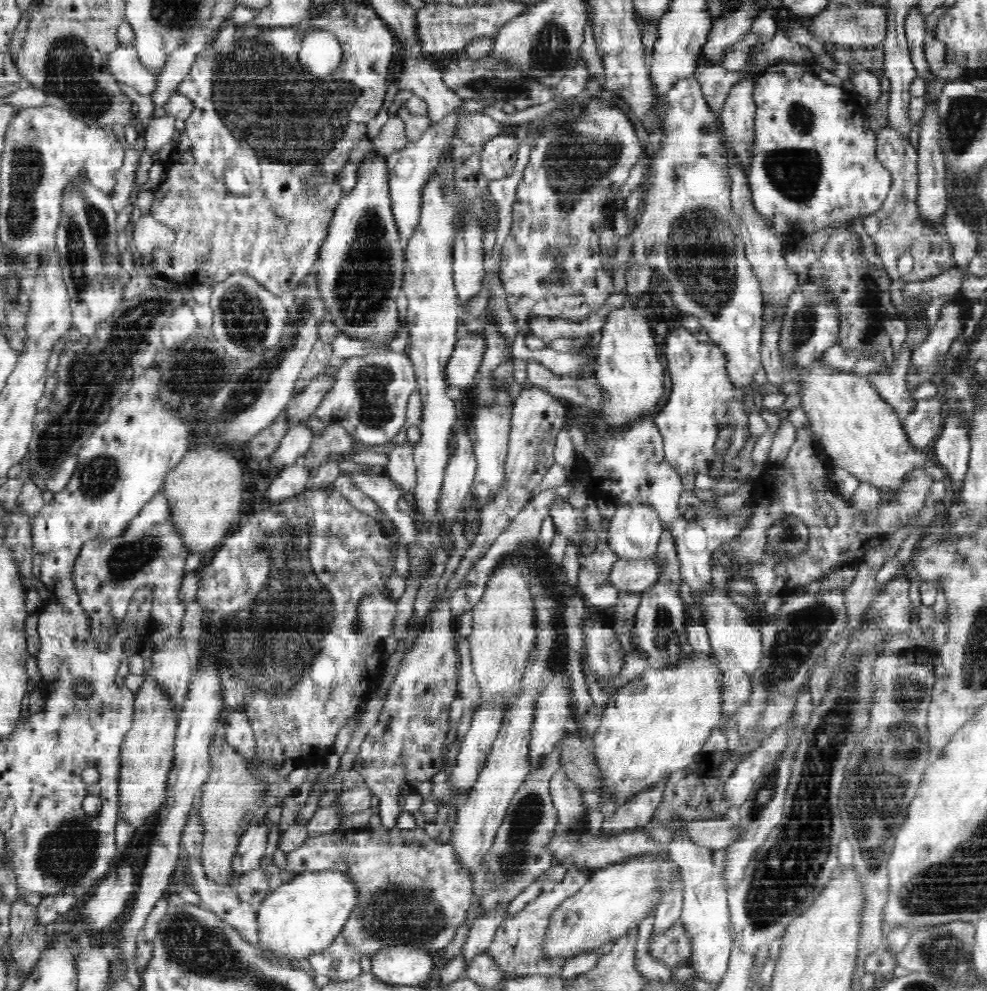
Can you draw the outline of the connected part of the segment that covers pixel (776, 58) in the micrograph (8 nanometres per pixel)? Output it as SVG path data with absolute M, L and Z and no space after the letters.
M778 28L772 40L768 41L757 53L753 54L749 65L768 65L784 61L803 65L815 62L814 54L808 46L792 42L782 28Z

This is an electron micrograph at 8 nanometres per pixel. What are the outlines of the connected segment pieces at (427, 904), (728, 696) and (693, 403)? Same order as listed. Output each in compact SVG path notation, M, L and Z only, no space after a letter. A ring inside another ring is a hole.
M381 827L380 830L370 830L370 832L364 832L364 834L366 834L366 838L362 840L362 836L360 836L360 842L358 842L358 840L354 838L354 836L358 836L358 834L356 834L353 829L333 829L330 832L319 831L318 834L309 833L294 850L285 852L286 862L284 862L284 870L286 870L286 872L292 872L292 874L296 874L296 876L309 872L336 871L346 877L346 880L354 885L354 889L356 889L357 893L356 907L350 912L340 937L343 938L343 942L346 946L350 946L351 949L356 951L360 958L363 956L371 957L380 950L390 946L420 948L428 952L429 950L445 948L452 941L452 938L454 938L458 926L463 922L463 918L465 918L468 910L471 908L472 897L472 885L470 885L472 884L472 876L466 876L466 873L462 873L462 869L458 868L458 865L455 864L454 849L451 848L450 843L440 842L432 838L424 828L385 829Z
M714 589L706 598L707 602L707 628L709 641L711 642L716 667L718 667L718 689L721 696L721 711L717 724L712 728L704 746L703 752L727 750L727 737L722 732L722 725L726 724L732 716L737 714L740 708L746 706L752 698L753 680L757 668L761 665L764 645L761 629L748 623L747 615L734 604L722 591Z
M674 328L672 332L670 332L670 336L668 336L668 342L666 342L666 362L667 368L670 371L670 378L672 382L672 390L670 392L670 396L666 405L658 411L658 415L652 417L652 422L658 428L659 434L663 439L663 448L666 459L670 460L670 465L677 470L679 474L681 473L690 473L694 472L695 474L706 474L710 472L720 472L721 475L724 475L725 478L728 479L742 479L746 476L748 481L754 482L754 480L758 479L761 475L761 469L752 472L752 474L748 474L750 470L752 470L752 466L750 466L750 462L742 462L737 457L737 453L745 446L744 442L744 427L747 426L747 418L743 417L742 407L738 405L738 397L734 394L734 389L732 389L732 385L730 385L730 379L727 375L726 370L726 357L722 352L722 349L709 337L708 331L706 329L702 329L699 332L690 332L690 330L684 328ZM726 428L732 428L733 437L732 441L729 443L729 446L724 449L718 449L718 442L720 442L720 432L724 432Z

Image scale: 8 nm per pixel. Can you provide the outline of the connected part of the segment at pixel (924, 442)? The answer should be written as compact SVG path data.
M940 397L919 400L914 412L903 419L914 447L926 449L943 432L945 419L942 418L942 404Z

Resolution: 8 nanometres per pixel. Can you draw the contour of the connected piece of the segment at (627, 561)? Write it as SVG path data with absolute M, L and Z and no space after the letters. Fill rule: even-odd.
M658 554L642 559L619 558L614 564L611 581L618 590L628 593L644 593L652 589L654 585L660 585L662 576L666 574L666 565L667 562Z

